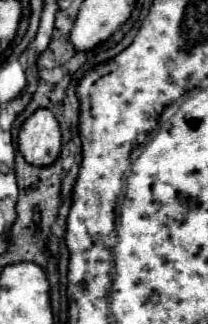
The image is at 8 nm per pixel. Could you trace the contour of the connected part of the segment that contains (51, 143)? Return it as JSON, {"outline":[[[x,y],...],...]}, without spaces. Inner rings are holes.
{"outline":[[[38,109],[24,121],[18,135],[18,151],[30,165],[48,167],[60,157],[60,125],[48,109]]]}

